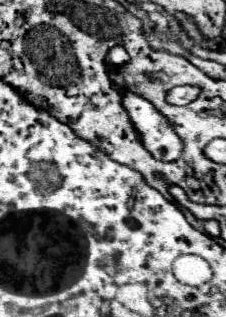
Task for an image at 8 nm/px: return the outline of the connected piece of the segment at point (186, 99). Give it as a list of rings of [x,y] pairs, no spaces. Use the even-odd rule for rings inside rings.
[[[175,86],[175,88],[171,88],[171,90],[167,92],[165,100],[167,100],[169,104],[183,106],[183,104],[193,102],[197,96],[199,96],[199,88],[195,88],[195,86]]]

